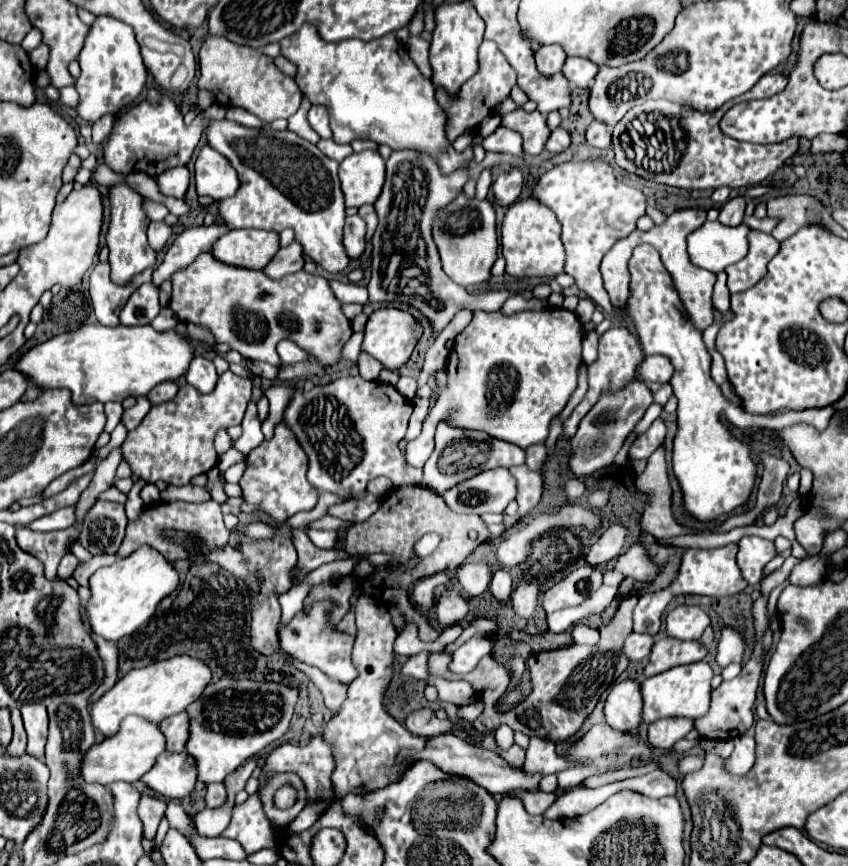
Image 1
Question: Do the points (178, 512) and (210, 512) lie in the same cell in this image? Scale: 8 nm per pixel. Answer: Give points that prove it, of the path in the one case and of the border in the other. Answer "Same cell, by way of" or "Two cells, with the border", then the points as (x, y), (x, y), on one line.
Same cell, by way of (194, 519)

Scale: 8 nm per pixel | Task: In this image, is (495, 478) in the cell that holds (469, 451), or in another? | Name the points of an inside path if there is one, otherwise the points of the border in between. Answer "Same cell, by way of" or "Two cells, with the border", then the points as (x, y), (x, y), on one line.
Two cells, with the border (443, 496), (452, 487), (464, 483), (464, 481), (479, 475), (482, 471), (489, 471), (498, 467), (510, 470)

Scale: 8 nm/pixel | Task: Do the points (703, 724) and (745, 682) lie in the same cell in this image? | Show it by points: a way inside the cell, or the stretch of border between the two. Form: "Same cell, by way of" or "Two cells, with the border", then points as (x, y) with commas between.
Same cell, by way of (721, 702)

